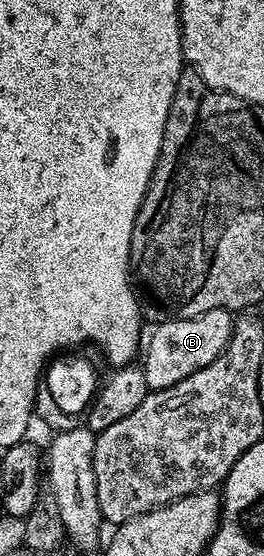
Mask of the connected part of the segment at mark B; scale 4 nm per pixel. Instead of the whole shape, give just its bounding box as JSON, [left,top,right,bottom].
[143,309,234,391]

